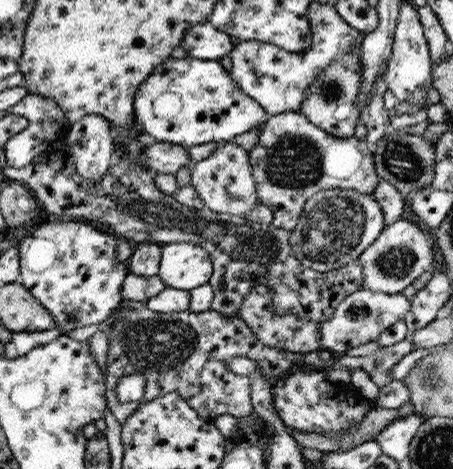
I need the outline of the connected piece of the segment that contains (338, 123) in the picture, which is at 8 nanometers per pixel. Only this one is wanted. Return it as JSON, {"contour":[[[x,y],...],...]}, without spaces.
{"contour":[[[358,45],[348,53],[342,54],[342,57],[334,59],[332,65],[328,65],[326,71],[322,71],[318,79],[310,85],[306,99],[300,105],[300,113],[330,136],[350,138],[354,136],[354,128],[359,123],[358,96],[361,95],[362,69],[365,67],[360,61],[360,47],[361,45]]]}

